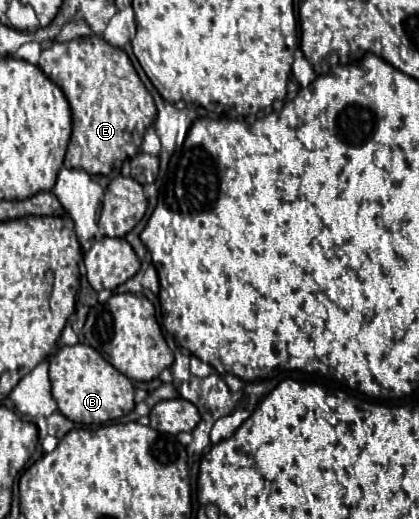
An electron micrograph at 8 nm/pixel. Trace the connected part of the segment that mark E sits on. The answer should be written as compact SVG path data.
M98 35L78 37L64 43L54 41L48 49L42 51L38 65L64 91L72 109L72 139L64 159L66 167L84 169L90 175L108 175L114 163L122 163L137 154L136 145L140 145L146 129L156 119L156 107L152 95L140 81L134 65L130 63L128 55L122 49L112 47Z

